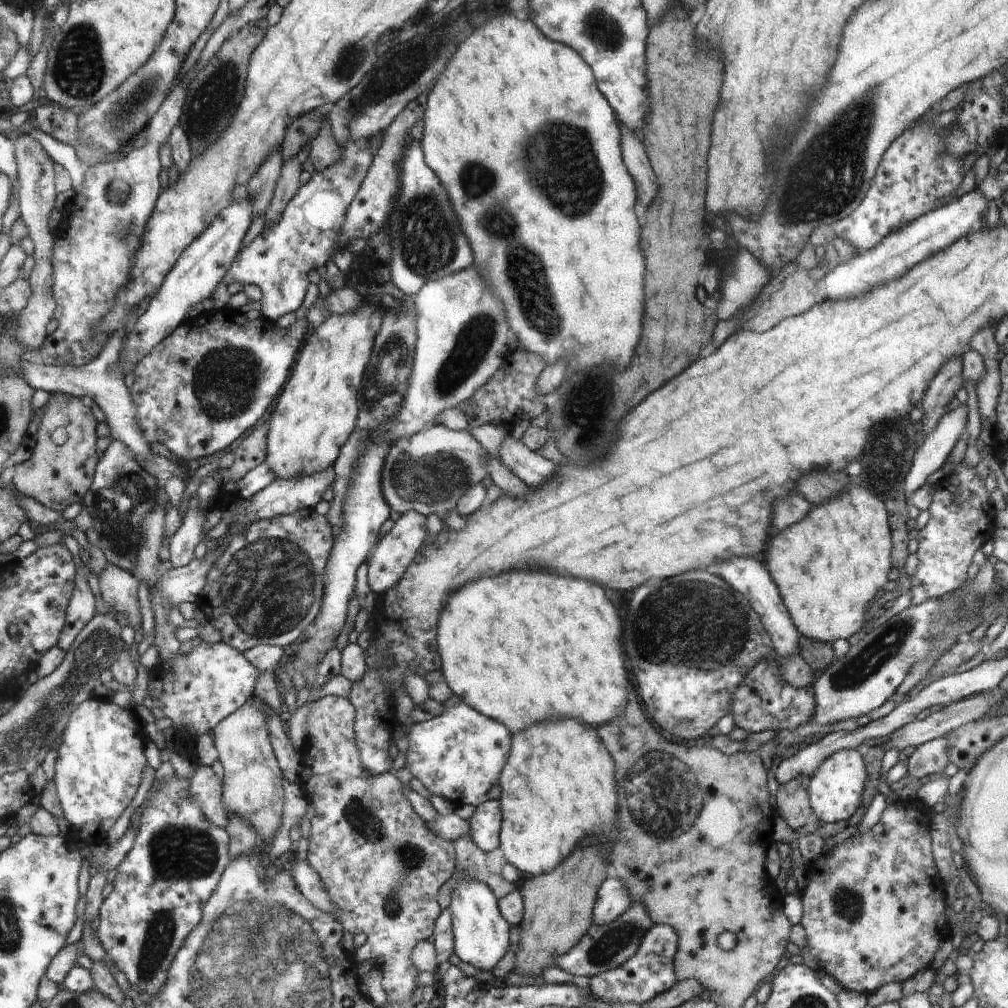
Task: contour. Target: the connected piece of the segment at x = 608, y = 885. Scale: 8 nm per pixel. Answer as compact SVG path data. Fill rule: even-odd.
M611 874L605 878L597 893L597 904L593 910L593 919L596 926L614 922L618 916L622 916L631 905L630 894L626 886L618 877Z

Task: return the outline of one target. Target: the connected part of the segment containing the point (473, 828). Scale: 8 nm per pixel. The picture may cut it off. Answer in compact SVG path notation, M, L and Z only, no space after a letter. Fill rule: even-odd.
M497 799L483 802L468 819L471 839L486 853L500 847L501 822L505 819L501 806Z

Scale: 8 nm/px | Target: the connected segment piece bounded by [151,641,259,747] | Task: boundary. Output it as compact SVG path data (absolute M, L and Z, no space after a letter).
M196 641L194 645L187 655L178 656L174 662L160 661L151 672L152 678L161 680L165 689L159 708L173 720L175 728L186 732L182 747L192 742L188 732L195 733L197 737L212 734L222 721L244 708L254 696L259 674L257 667L246 658L246 653L224 641L216 644Z

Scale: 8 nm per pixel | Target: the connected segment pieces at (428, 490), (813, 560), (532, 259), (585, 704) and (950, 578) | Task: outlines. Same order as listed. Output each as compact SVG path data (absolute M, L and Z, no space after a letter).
M435 425L424 426L421 433L416 432L411 438L398 438L386 452L382 466L382 496L398 514L412 510L425 517L436 514L443 521L446 512L455 508L464 492L488 476L484 464L486 452L480 441L466 430L458 432Z
M851 479L848 488L824 502L812 505L808 516L798 524L776 532L764 555L766 569L780 592L794 626L800 635L822 642L850 638L864 626L866 604L888 582L890 552L893 552L893 534L888 528L885 503L877 495L862 488L857 479Z
M496 15L482 28L458 43L458 50L446 64L442 76L436 80L432 92L427 96L424 121L424 135L421 140L422 152L430 170L441 179L442 186L450 190L454 206L458 206L458 220L466 240L478 256L478 272L486 274L484 284L502 302L509 330L515 336L518 347L540 354L546 359L546 366L556 362L570 364L570 368L586 368L604 360L626 368L634 346L638 344L642 330L642 304L644 304L644 258L638 246L640 226L634 214L634 182L625 162L622 162L622 138L620 128L614 120L611 103L598 90L597 77L592 67L571 46L551 41L538 30L534 23L519 20L511 15Z
M515 568L508 572L501 572L498 576L490 578L480 578L476 582L470 582L462 586L458 592L450 594L446 600L446 610L442 610L442 620L438 622L438 652L441 658L442 674L450 690L462 702L468 706L474 707L474 710L493 718L496 722L506 724L506 727L512 734L522 732L522 728L550 720L550 718L582 718L582 722L590 722L592 726L604 724L618 716L628 702L626 698L626 668L622 660L622 648L620 648L620 620L616 614L616 608L612 602L606 598L602 586L598 586L592 580L586 578L572 578L572 576L558 576L558 574L546 574L540 570L524 570L524 568Z
M963 459L960 464L954 464L952 470L934 487L932 504L928 508L930 518L926 526L918 531L918 548L913 550L920 562L914 575L907 579L912 590L912 606L960 589L966 580L966 570L974 552L992 540L997 528L994 524L997 512L988 510L990 500L984 482Z

